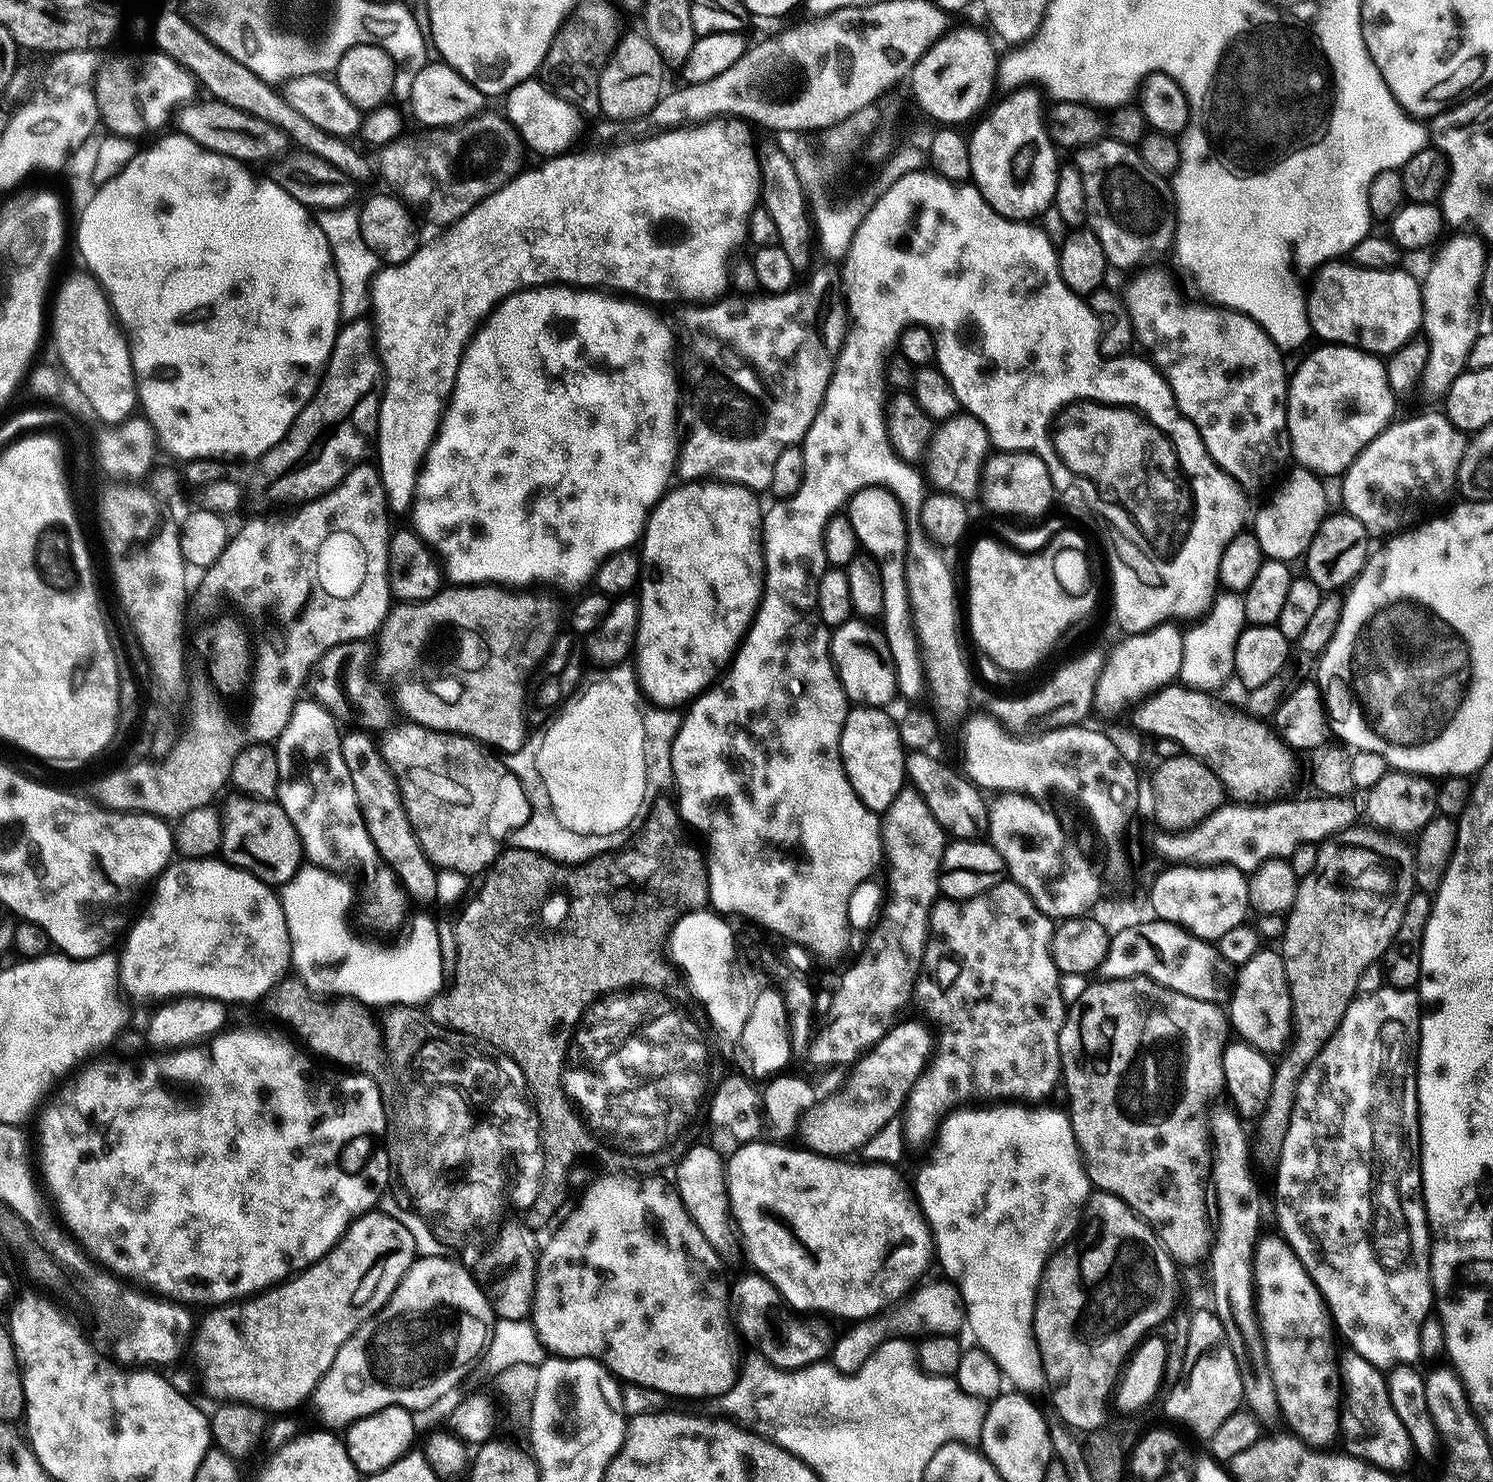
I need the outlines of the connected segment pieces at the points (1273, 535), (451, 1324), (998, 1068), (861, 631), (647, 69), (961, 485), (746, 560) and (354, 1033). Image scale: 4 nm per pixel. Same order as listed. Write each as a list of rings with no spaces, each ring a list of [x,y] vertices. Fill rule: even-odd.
[[[1296,466],[1293,469],[1275,485],[1276,493],[1257,512],[1255,509],[1250,524],[1251,532],[1258,538],[1258,546],[1262,546],[1265,557],[1270,560],[1299,561],[1307,552],[1314,534],[1318,534],[1318,526],[1329,511],[1328,496],[1324,493],[1325,481],[1309,468]]]
[[[420,1256],[413,1260],[388,1303],[353,1336],[346,1338],[346,1342],[342,1342],[334,1362],[310,1397],[310,1404],[316,1407],[316,1416],[324,1423],[321,1425],[325,1429],[347,1429],[355,1420],[390,1406],[420,1414],[423,1408],[434,1407],[447,1392],[465,1383],[466,1377],[485,1353],[498,1317],[490,1306],[481,1281],[452,1259],[448,1256]]]
[[[1005,878],[990,890],[978,894],[969,900],[937,899],[932,906],[932,913],[928,919],[928,931],[930,939],[926,945],[926,955],[922,965],[923,971],[916,977],[916,990],[914,1004],[924,1011],[923,1019],[927,1021],[936,1033],[934,1036],[934,1051],[927,1061],[927,1067],[914,1082],[909,1091],[908,1099],[902,1109],[902,1123],[904,1142],[909,1149],[920,1148],[923,1144],[931,1145],[934,1137],[940,1130],[940,1124],[949,1112],[955,1112],[971,1105],[973,1102],[1044,1102],[1048,1095],[1061,1083],[1060,1051],[1058,1050],[1058,1034],[1064,1025],[1066,1000],[1060,993],[1060,980],[1062,973],[1054,966],[1052,957],[1052,929],[1054,921],[1052,917],[1042,914],[1038,906],[1011,878]]]
[[[853,618],[831,629],[830,647],[832,666],[844,687],[845,697],[853,705],[865,708],[884,708],[892,699],[897,699],[896,671],[890,646],[883,631],[875,623],[864,618]]]
[[[625,31],[600,75],[600,111],[609,121],[640,120],[647,117],[666,91],[664,59],[643,31]]]
[[[960,410],[955,416],[949,417],[948,420],[941,420],[935,425],[922,456],[922,465],[924,464],[922,472],[927,483],[935,491],[949,492],[951,496],[968,502],[980,489],[980,474],[989,454],[988,432],[982,426],[982,422],[978,422],[978,418]]]
[[[711,478],[679,486],[681,488],[673,487],[665,492],[648,515],[648,525],[644,528],[643,569],[638,585],[640,617],[634,649],[634,667],[641,693],[655,707],[673,710],[707,692],[731,665],[764,595],[762,507],[756,497],[759,495],[741,484]]]
[[[285,978],[278,981],[268,991],[268,995],[263,997],[262,1004],[268,1007],[270,1015],[277,1016],[286,1027],[293,1028],[297,1032],[295,1035],[299,1043],[306,1046],[309,1053],[317,1057],[325,1056],[326,1059],[336,1063],[333,1065],[343,1066],[360,1074],[375,1073],[376,1054],[378,1058],[378,1020],[377,1017],[376,1020],[372,1017],[373,1009],[369,1005],[347,998],[317,998],[299,978]]]

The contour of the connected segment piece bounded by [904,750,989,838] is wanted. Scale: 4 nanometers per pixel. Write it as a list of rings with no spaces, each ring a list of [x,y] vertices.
[[[909,751],[904,761],[904,771],[911,787],[922,794],[926,806],[930,806],[930,814],[942,826],[942,830],[952,838],[976,838],[988,831],[988,806],[989,801],[984,800],[985,793],[977,788],[963,771],[943,764],[932,752]]]

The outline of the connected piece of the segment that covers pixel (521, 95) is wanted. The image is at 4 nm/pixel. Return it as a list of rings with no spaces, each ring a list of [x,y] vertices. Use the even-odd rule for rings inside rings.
[[[539,79],[524,80],[506,94],[503,111],[523,137],[525,145],[532,148],[540,158],[551,158],[567,153],[572,143],[580,136],[586,123],[585,117],[575,104],[565,100],[559,92],[548,87]]]

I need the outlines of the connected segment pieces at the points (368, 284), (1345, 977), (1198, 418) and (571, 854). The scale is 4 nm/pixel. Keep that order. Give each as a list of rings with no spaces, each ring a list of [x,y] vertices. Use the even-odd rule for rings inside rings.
[[[355,207],[326,208],[315,213],[322,234],[326,234],[332,248],[332,262],[340,279],[340,318],[341,321],[363,320],[369,315],[372,306],[372,279],[382,267],[382,261],[376,257],[374,250],[366,246],[362,236],[360,214]]]
[[[1351,827],[1329,836],[1317,847],[1314,866],[1318,872],[1310,870],[1310,874],[1299,877],[1296,897],[1292,908],[1286,913],[1285,932],[1278,940],[1278,951],[1286,966],[1286,982],[1290,990],[1292,1003],[1292,1034],[1290,1043],[1282,1055],[1275,1061],[1272,1069],[1272,1085],[1270,1098],[1266,1102],[1266,1110],[1255,1121],[1256,1136],[1250,1140],[1250,1160],[1260,1168],[1274,1170],[1282,1154],[1282,1142],[1286,1142],[1286,1130],[1290,1126],[1290,1114],[1296,1097],[1296,1083],[1310,1062],[1326,1046],[1326,1042],[1338,1030],[1340,1019],[1346,1014],[1350,1002],[1357,995],[1358,978],[1366,966],[1383,961],[1384,949],[1390,946],[1394,934],[1398,934],[1398,922],[1402,922],[1402,910],[1406,910],[1406,902],[1410,902],[1416,887],[1416,858],[1411,847],[1404,844],[1392,844],[1388,852],[1384,848],[1375,848],[1364,840],[1348,840],[1351,838]],[[1338,848],[1338,854],[1330,854]],[[1329,855],[1336,858],[1338,872],[1330,874]]]
[[[1148,268],[1145,272],[1139,272],[1122,288],[1122,299],[1132,319],[1135,343],[1148,348],[1147,359],[1164,376],[1164,381],[1174,394],[1178,410],[1198,430],[1210,458],[1214,458],[1217,466],[1239,480],[1245,493],[1253,494],[1263,484],[1271,485],[1285,471],[1284,463],[1290,460],[1290,372],[1284,369],[1285,353],[1270,338],[1270,334],[1266,334],[1266,330],[1262,330],[1262,326],[1258,326],[1258,322],[1246,314],[1236,312],[1233,308],[1213,306],[1208,302],[1195,304],[1192,300],[1184,300],[1175,278],[1166,269]]]
[[[525,742],[517,751],[503,757],[504,765],[522,782],[531,804],[527,822],[511,833],[509,843],[511,847],[534,850],[562,864],[583,864],[592,859],[598,850],[589,843],[592,832],[584,832],[583,835],[580,828],[572,828],[572,824],[564,824],[564,820],[560,820],[560,812],[556,812],[556,800],[552,800],[552,788],[548,788],[548,780],[544,780],[544,768],[540,768],[540,752],[544,752],[543,742]]]

